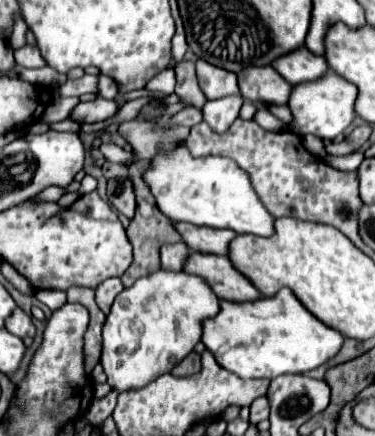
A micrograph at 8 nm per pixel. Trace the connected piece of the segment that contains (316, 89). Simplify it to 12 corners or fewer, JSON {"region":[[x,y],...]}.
{"region":[[333,70],[293,86],[289,128],[337,138],[355,118],[357,86]]}

